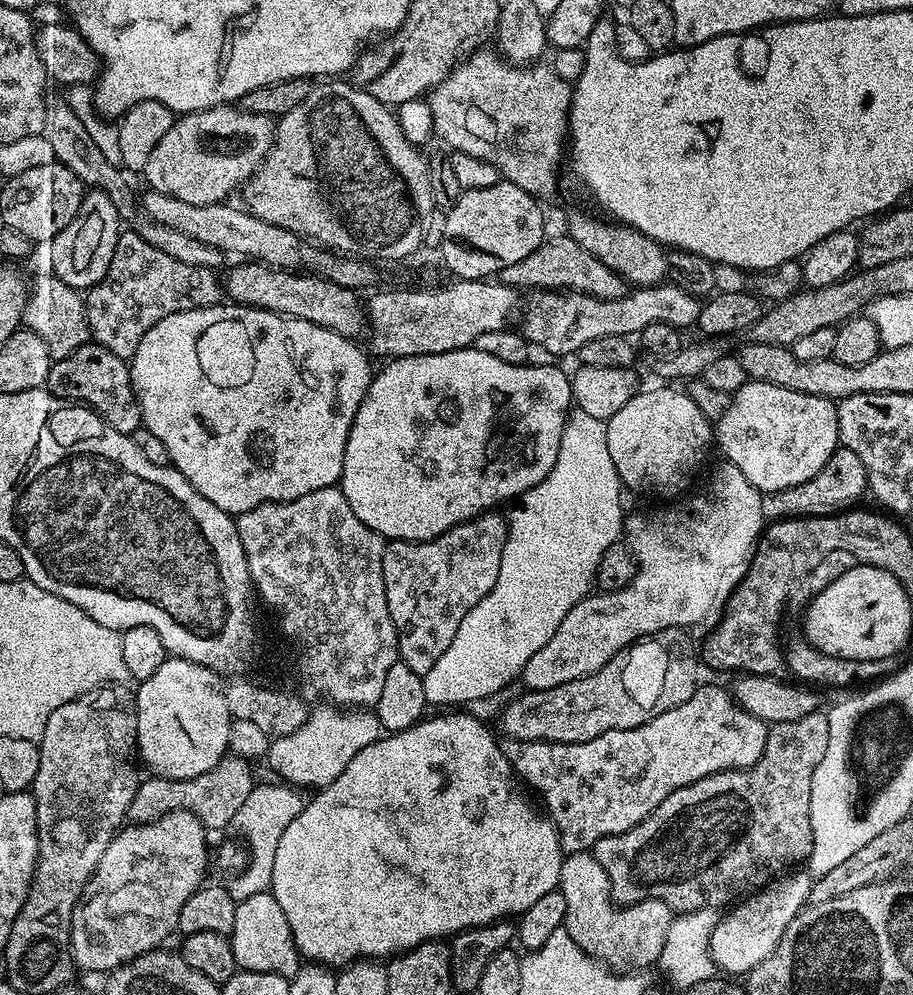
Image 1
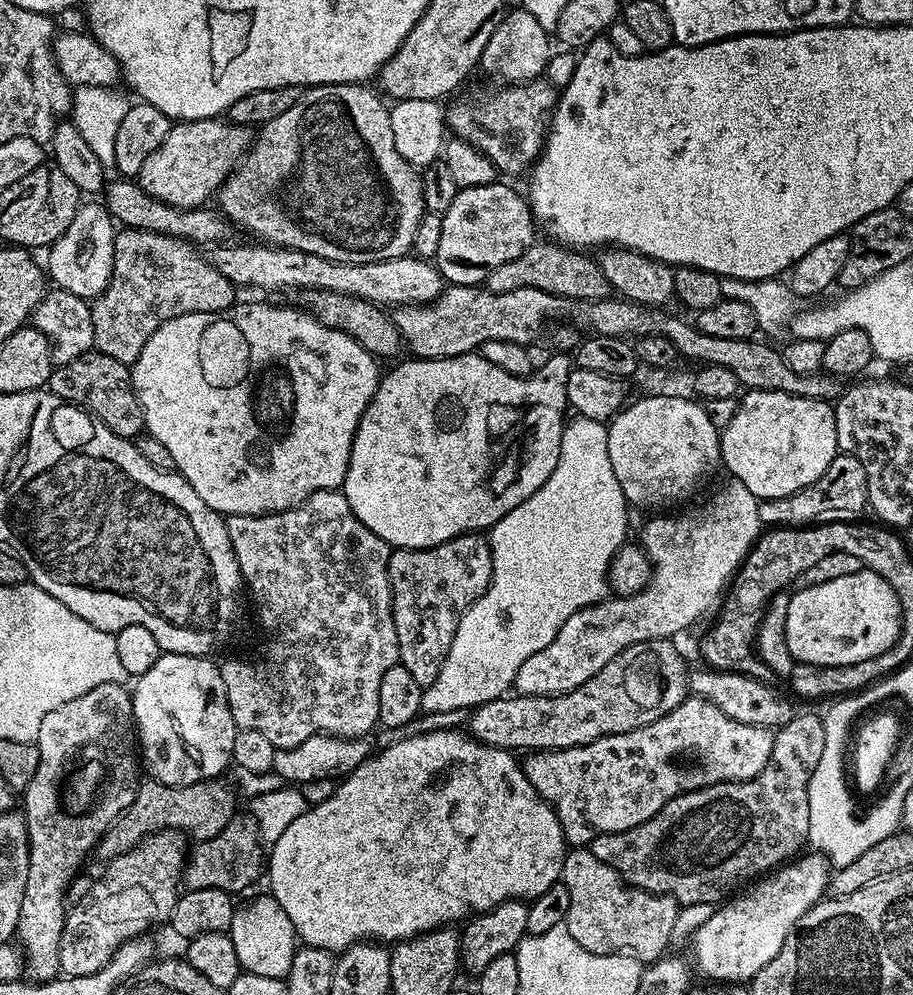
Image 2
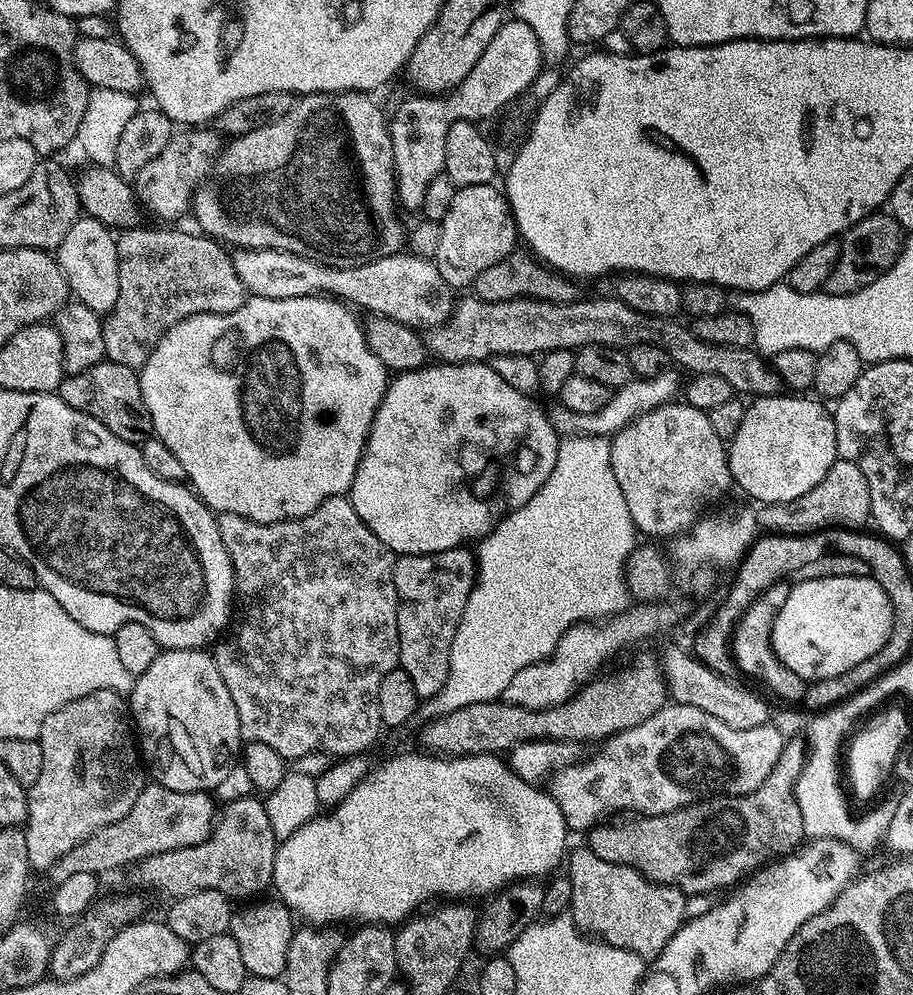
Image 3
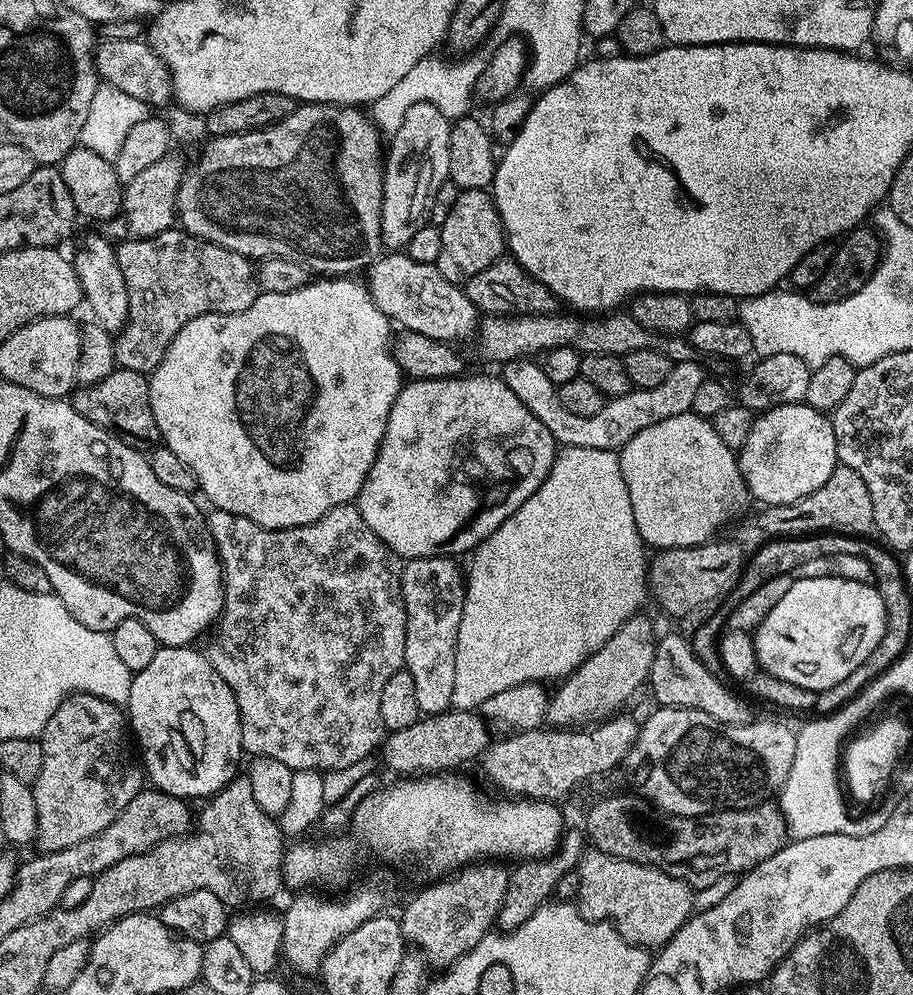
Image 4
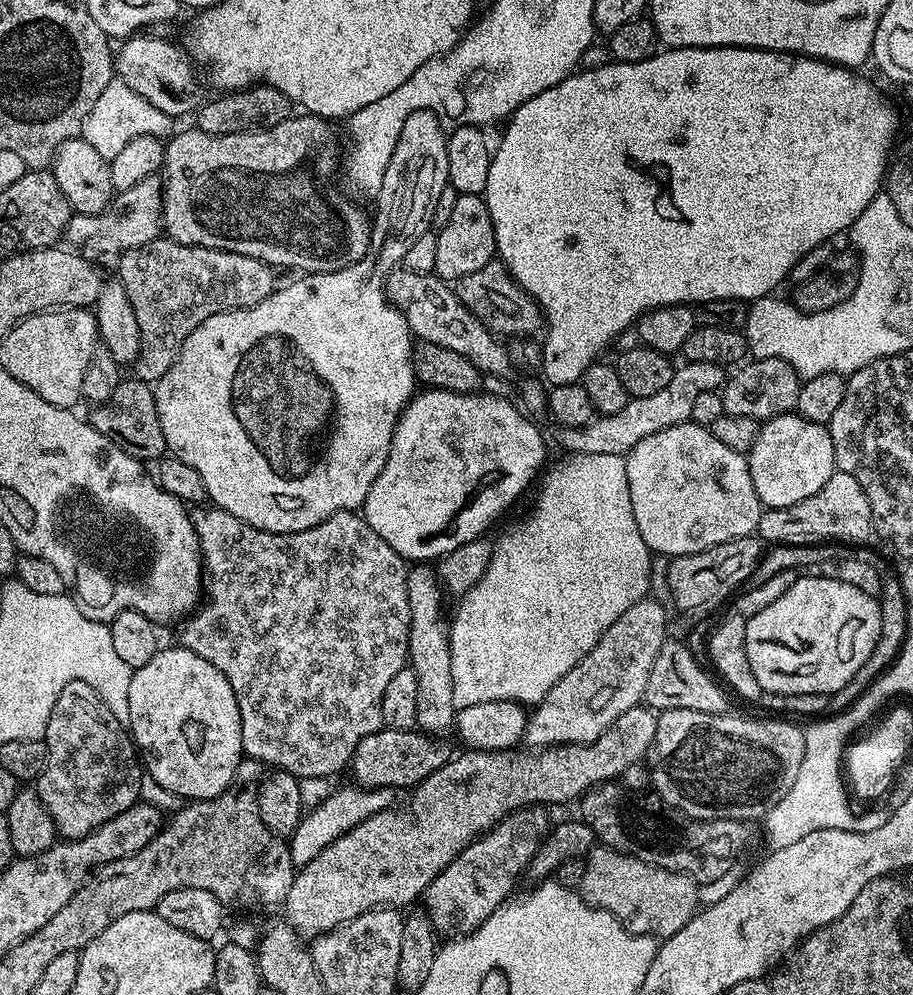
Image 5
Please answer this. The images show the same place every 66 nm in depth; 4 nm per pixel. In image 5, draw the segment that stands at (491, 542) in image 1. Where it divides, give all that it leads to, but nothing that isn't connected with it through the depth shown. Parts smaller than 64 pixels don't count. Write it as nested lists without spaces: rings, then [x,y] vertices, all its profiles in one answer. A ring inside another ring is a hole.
[[[420,562],[408,569],[408,601],[410,602],[410,634],[408,635],[408,658],[418,678],[418,718],[416,728],[429,735],[439,737],[453,727],[458,711],[454,698],[454,686],[450,674],[450,646],[448,645],[447,619],[440,620],[444,612],[445,593],[440,577],[432,572],[427,563]]]

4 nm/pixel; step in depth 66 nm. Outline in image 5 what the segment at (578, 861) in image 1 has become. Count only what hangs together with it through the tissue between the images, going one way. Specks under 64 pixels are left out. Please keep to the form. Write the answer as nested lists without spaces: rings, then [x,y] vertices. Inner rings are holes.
[[[603,846],[589,850],[578,891],[587,904],[614,914],[627,932],[653,938],[673,936],[701,907],[698,885],[686,874],[647,864]]]

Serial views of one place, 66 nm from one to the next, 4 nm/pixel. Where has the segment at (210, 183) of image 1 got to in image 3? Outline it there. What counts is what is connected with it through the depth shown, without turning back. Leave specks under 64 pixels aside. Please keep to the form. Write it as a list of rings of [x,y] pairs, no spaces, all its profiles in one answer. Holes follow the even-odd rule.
[[[192,126],[187,130],[177,131],[166,142],[162,154],[154,158],[138,173],[134,181],[136,199],[145,213],[153,212],[160,222],[180,222],[189,215],[192,195],[208,179],[212,165],[220,157],[222,137],[219,132],[208,126]]]

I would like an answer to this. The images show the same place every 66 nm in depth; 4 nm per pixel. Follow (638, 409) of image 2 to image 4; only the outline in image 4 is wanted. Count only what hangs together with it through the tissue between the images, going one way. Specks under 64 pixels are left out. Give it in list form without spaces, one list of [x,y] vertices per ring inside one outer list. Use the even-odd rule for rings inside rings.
[[[693,411],[674,414],[674,418],[662,418],[662,422],[654,422],[654,426],[646,426],[646,430],[638,430],[638,434],[634,434],[634,438],[630,438],[624,447],[619,449],[618,455],[622,478],[626,478],[626,490],[630,490],[630,506],[634,506],[634,522],[638,526],[640,537],[644,539],[645,545],[652,547],[653,544],[653,549],[699,548],[700,545],[709,543],[719,533],[716,531],[727,520],[734,519],[747,504],[750,504],[748,487],[744,481],[744,475],[740,473],[740,461],[737,453],[730,446],[726,446],[726,442],[722,442],[722,438],[718,438],[718,434],[714,434],[711,419],[698,416]]]

